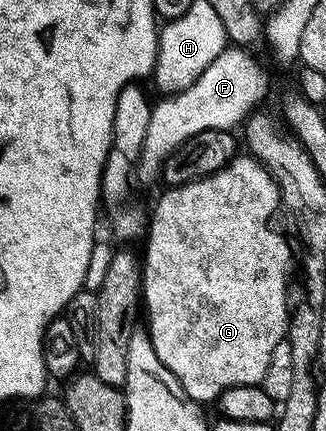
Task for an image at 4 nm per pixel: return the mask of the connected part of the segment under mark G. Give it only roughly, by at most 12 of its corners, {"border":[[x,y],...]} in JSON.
{"border":[[249,155],[163,191],[144,312],[203,406],[264,382],[296,252]]}

